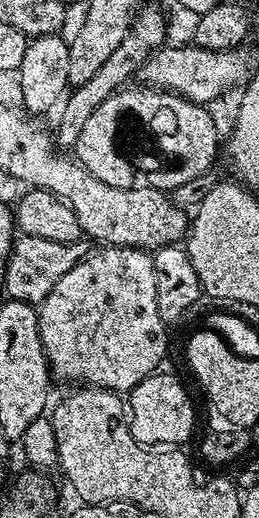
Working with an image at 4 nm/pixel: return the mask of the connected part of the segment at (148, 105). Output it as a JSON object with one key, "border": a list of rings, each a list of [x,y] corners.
{"border":[[[124,86],[93,110],[89,122],[75,136],[74,155],[93,178],[101,178],[105,186],[118,188],[162,188],[172,190],[198,178],[211,168],[215,155],[221,152],[219,128],[208,109],[202,104],[176,96],[174,92],[161,92],[158,88]]]}

